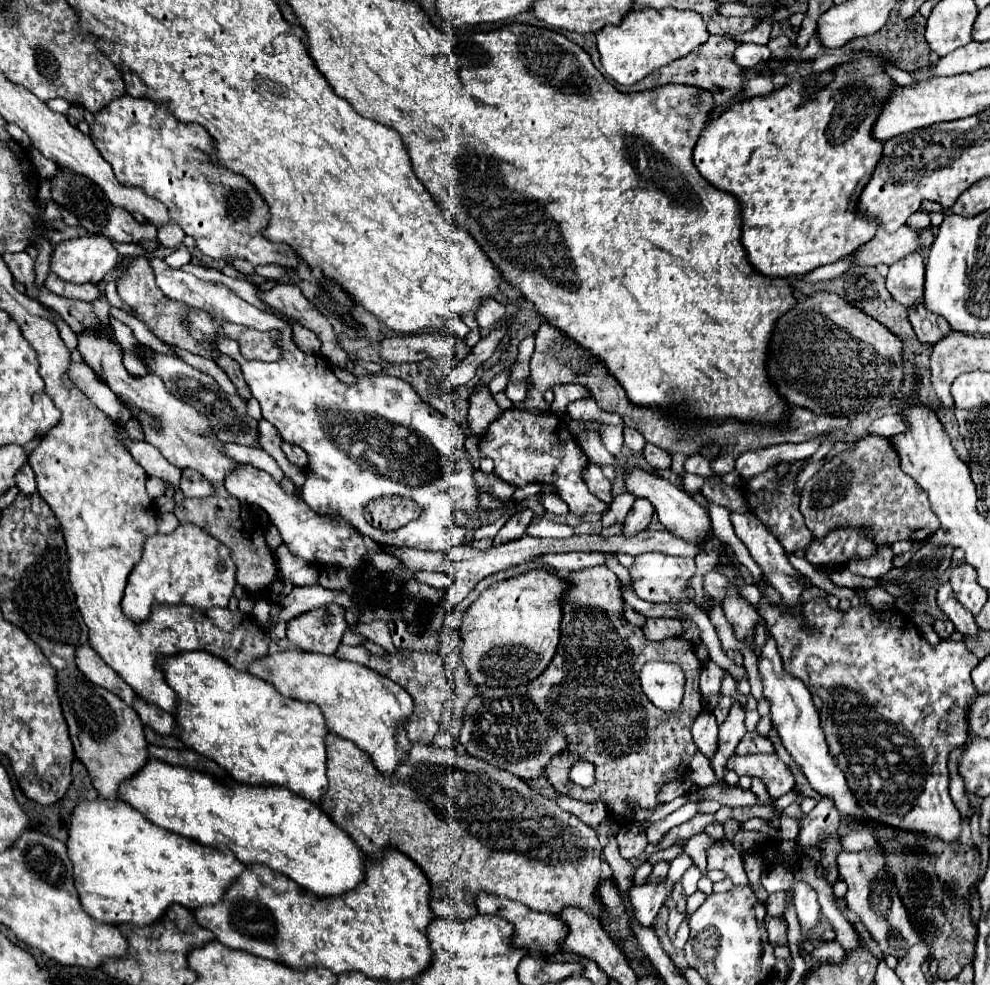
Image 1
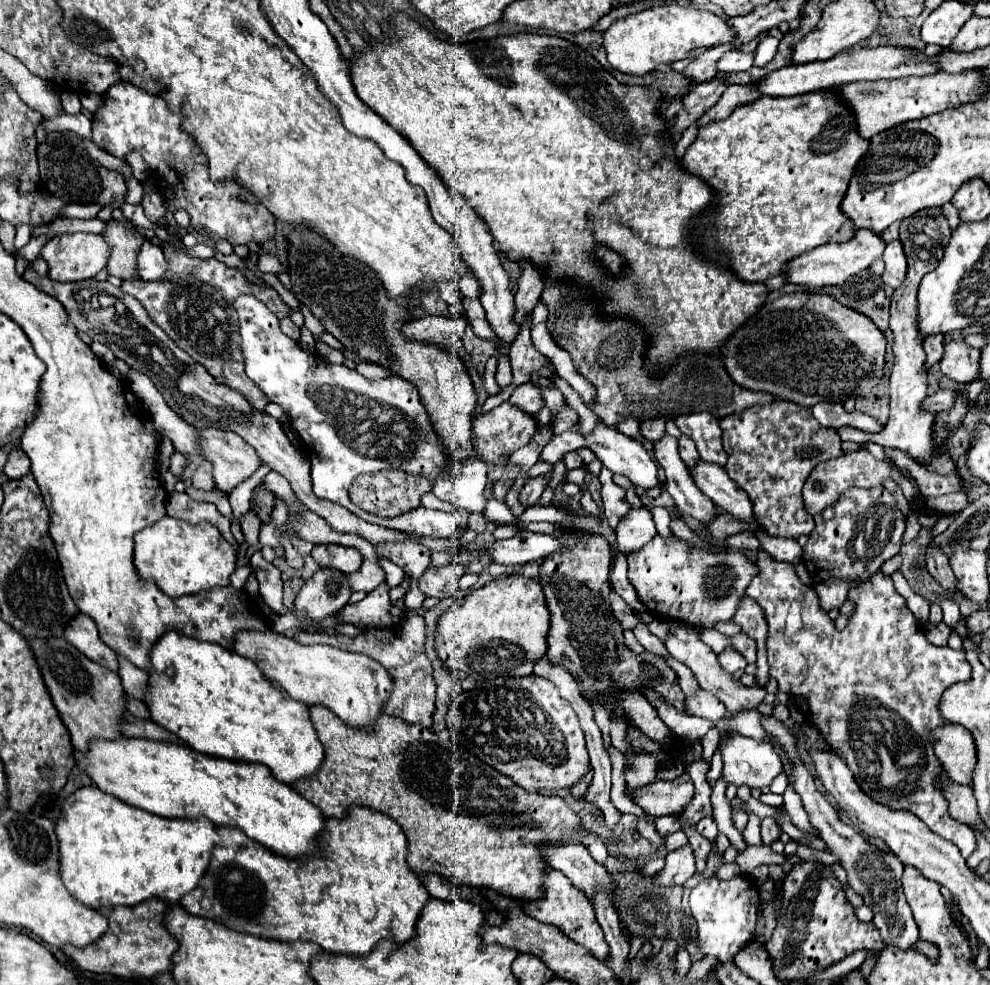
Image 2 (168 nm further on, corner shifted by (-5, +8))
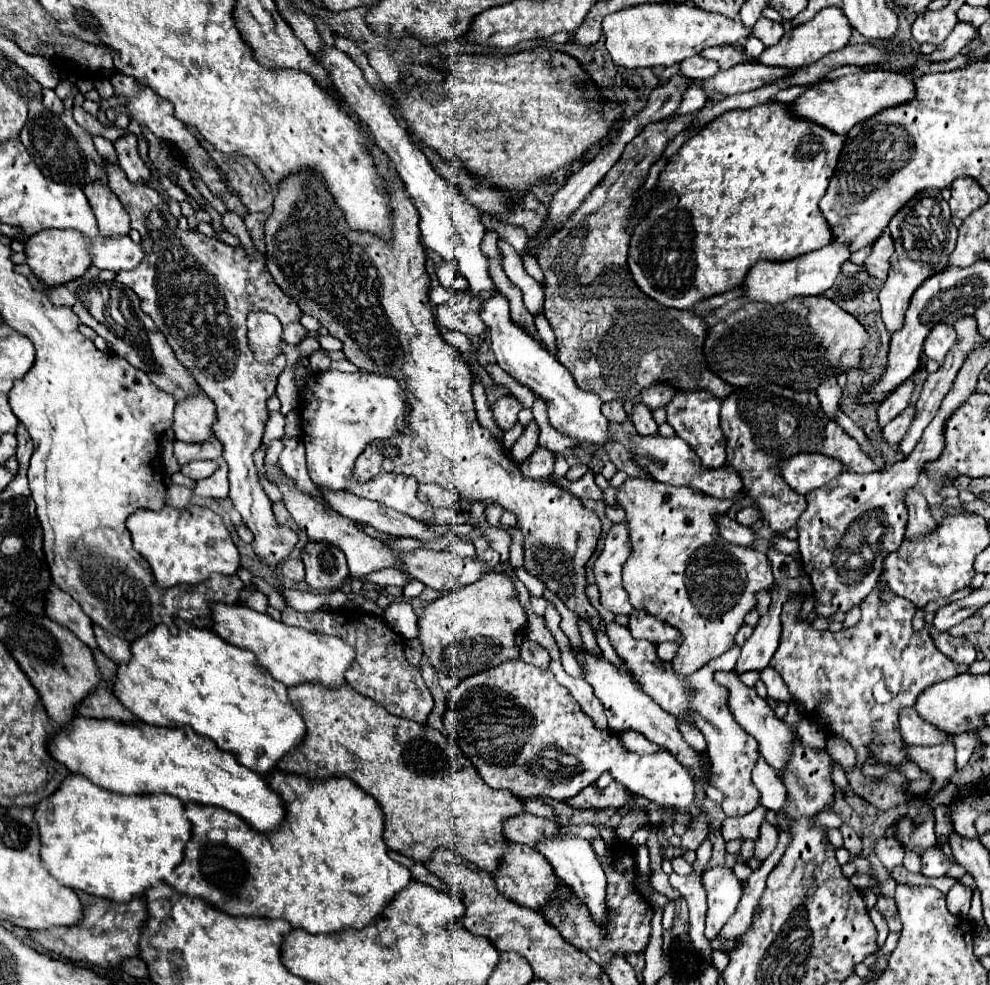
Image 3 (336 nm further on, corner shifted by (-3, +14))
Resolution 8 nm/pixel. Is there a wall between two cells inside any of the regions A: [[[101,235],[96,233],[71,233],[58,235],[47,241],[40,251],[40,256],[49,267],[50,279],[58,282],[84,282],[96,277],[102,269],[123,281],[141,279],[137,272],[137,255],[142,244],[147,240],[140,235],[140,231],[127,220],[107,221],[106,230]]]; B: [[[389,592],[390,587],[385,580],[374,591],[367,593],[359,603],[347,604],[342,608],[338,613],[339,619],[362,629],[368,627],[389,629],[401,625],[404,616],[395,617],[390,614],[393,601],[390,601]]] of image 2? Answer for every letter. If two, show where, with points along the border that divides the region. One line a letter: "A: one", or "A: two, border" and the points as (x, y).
A: two, border (102, 234), (110, 250), (106, 267)
B: one

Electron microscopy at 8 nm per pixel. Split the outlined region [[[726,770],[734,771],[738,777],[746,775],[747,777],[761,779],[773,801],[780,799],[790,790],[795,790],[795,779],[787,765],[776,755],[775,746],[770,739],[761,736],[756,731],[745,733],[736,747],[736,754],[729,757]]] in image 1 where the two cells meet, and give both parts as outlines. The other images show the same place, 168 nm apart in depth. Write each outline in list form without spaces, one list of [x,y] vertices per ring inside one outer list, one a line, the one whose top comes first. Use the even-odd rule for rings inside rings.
[[[756,731],[745,733],[736,747],[736,754],[751,755],[759,753],[776,753],[776,749],[770,739],[761,736]]]
[[[776,753],[734,754],[729,757],[726,770],[734,771],[738,777],[746,775],[761,779],[773,801],[780,799],[790,790],[795,790],[795,779],[792,773]]]

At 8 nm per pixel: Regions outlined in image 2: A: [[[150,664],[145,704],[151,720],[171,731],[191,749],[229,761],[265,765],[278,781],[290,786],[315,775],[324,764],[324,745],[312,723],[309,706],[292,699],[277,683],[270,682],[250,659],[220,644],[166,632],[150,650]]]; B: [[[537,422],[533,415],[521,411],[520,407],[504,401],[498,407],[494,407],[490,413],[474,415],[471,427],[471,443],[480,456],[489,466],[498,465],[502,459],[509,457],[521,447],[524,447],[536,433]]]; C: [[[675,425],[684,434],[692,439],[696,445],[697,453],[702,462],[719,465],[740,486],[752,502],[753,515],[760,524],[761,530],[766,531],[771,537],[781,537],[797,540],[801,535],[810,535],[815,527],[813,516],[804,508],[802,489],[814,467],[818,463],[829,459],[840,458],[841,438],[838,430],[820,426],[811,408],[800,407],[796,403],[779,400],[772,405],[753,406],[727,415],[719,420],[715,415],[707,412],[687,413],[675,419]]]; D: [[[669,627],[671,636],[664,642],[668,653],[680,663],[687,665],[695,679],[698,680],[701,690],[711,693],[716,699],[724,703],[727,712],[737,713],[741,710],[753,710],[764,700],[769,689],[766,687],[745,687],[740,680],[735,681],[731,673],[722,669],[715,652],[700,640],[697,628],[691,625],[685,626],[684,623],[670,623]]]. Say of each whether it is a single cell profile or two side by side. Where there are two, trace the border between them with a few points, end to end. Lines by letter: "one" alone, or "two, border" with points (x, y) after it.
A: one
B: one
C: two, border (719, 420), (718, 423), (722, 432), (721, 440), (726, 455), (724, 467)
D: one

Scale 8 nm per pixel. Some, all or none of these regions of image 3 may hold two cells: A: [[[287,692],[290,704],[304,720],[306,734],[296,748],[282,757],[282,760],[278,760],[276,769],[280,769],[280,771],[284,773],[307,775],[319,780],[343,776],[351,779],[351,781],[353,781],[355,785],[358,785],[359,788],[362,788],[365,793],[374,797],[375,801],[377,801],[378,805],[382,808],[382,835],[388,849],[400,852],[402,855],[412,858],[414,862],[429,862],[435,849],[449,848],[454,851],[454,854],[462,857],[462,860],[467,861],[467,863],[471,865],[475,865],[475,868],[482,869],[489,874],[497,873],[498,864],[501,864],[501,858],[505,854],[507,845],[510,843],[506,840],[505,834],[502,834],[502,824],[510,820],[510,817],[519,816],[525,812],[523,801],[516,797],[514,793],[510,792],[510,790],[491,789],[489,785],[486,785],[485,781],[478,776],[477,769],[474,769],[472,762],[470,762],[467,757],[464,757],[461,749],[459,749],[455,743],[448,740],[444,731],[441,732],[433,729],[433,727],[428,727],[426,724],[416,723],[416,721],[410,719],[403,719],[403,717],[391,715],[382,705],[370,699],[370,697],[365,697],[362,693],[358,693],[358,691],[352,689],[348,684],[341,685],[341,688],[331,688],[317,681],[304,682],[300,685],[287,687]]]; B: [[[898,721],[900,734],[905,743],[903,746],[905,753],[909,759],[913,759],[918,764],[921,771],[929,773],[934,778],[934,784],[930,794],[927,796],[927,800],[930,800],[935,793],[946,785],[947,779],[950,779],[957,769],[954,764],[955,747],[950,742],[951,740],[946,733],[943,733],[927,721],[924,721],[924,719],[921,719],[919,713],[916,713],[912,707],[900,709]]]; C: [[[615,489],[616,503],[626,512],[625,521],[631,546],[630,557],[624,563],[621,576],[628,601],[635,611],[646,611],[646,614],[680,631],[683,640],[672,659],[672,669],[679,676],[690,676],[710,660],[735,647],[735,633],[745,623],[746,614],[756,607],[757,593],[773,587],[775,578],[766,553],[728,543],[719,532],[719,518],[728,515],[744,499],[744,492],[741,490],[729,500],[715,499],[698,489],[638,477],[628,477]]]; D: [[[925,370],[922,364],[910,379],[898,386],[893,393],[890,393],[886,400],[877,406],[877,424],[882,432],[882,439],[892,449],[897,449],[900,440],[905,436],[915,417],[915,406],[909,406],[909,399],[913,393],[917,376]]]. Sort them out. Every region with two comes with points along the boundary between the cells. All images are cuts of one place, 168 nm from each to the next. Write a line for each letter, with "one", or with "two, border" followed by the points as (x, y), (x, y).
A: one
B: two, border (950, 743), (943, 742), (932, 745), (905, 744)
C: one
D: two, border (908, 406), (894, 417), (880, 430)

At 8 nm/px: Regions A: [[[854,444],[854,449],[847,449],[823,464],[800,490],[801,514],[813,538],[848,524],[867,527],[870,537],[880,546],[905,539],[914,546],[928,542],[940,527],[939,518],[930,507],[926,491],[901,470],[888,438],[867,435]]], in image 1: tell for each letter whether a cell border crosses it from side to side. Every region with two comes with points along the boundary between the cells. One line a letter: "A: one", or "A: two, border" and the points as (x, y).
A: one

